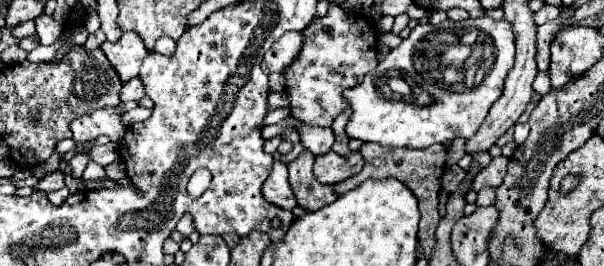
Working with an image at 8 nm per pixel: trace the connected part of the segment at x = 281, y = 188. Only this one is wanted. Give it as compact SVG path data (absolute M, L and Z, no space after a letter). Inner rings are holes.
M275 161L269 177L261 187L261 195L265 197L265 201L279 205L281 209L287 209L287 211L291 211L297 205L291 193L291 185L287 181L287 165L283 165L281 161Z

